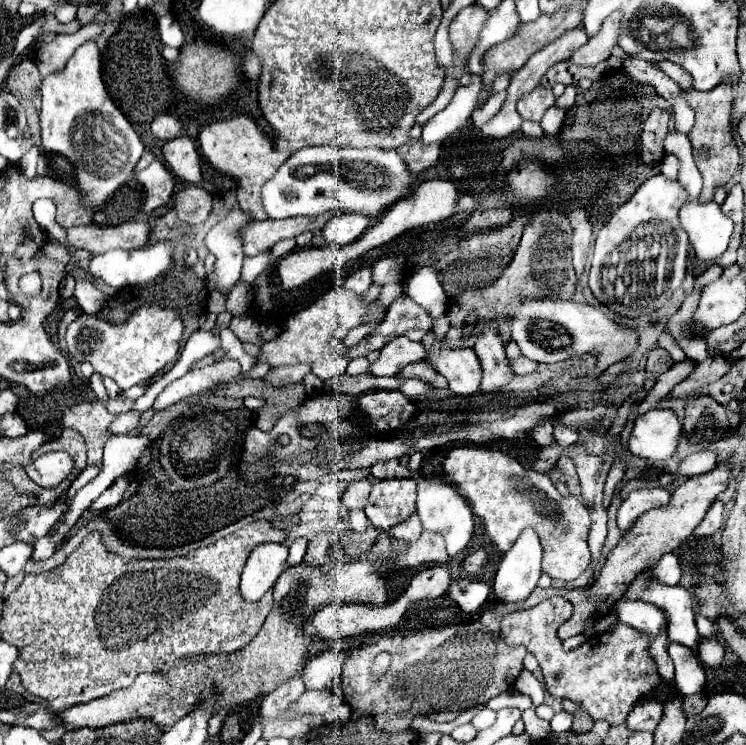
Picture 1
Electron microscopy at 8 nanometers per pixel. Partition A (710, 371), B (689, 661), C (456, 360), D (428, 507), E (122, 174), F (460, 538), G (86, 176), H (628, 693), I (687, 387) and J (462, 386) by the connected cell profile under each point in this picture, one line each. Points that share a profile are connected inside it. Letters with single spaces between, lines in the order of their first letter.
A I
B
C J
D F
E G
H

